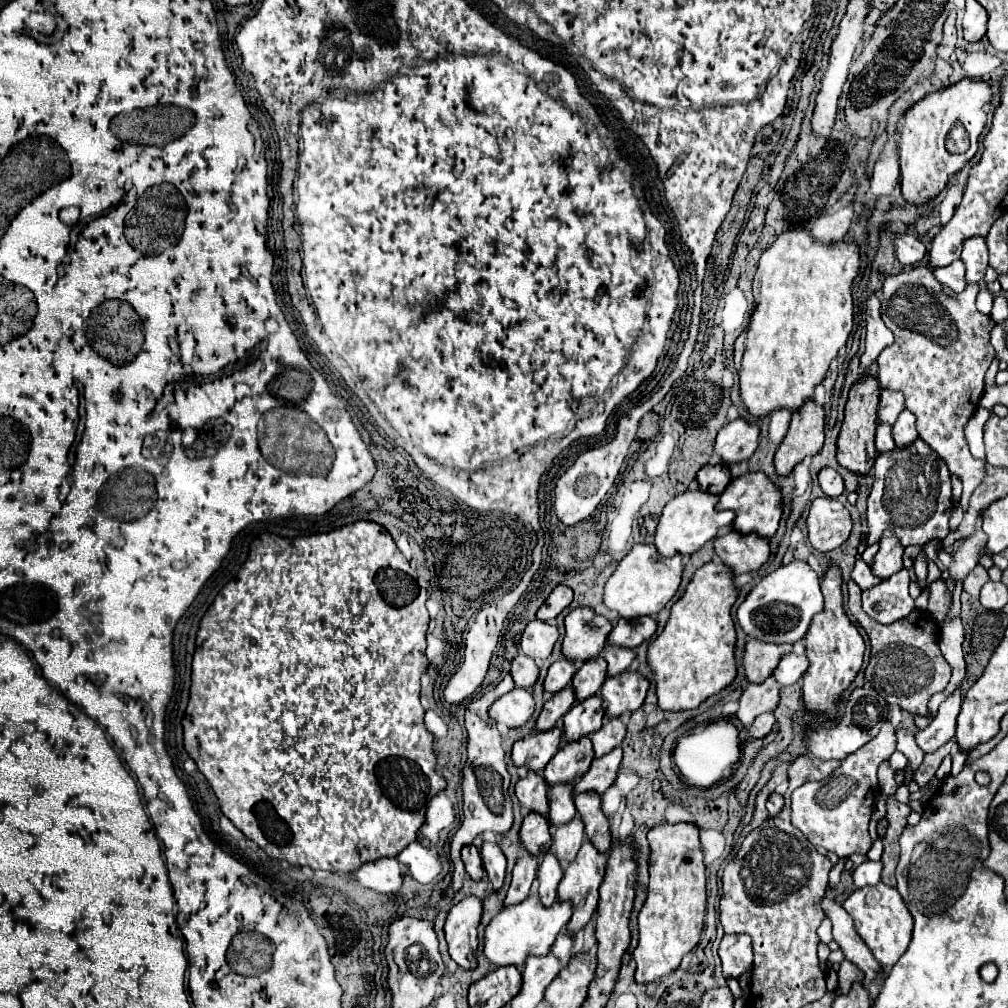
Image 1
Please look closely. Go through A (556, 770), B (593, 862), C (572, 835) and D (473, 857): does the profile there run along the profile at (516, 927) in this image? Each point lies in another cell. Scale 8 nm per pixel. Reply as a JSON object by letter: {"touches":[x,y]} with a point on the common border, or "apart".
{"A":"apart","B":{"touches":[571,909]},"C":"apart","D":"apart"}

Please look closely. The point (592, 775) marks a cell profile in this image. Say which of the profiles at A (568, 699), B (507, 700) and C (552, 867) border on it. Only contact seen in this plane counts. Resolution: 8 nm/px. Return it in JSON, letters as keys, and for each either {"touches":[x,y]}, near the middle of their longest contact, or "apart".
{"A":"apart","B":"apart","C":"apart"}

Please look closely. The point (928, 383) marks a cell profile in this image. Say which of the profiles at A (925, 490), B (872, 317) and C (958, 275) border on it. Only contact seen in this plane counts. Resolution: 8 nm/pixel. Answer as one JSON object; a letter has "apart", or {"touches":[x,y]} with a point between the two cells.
{"A":{"touches":[937,453]},"B":{"touches":[887,327]},"C":{"touches":[946,286]}}

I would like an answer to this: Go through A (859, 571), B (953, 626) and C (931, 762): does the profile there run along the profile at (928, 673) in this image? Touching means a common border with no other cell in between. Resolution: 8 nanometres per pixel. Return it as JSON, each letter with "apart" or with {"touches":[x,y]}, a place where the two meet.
{"A":{"touches":[856,583]},"B":{"touches":[950,675]},"C":"apart"}

